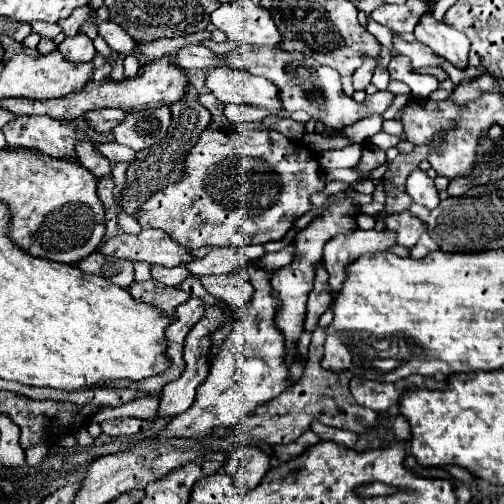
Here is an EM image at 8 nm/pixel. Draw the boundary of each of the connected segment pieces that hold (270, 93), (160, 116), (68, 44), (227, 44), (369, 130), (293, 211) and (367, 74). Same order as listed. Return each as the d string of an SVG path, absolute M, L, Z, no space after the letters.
M215 67L205 75L205 87L223 103L249 103L267 109L281 109L277 87L247 71Z
M169 107L145 109L143 113L131 113L123 123L119 123L113 129L113 135L117 143L123 143L133 151L143 151L167 135L169 123L171 123Z
M77 33L75 37L67 37L57 49L69 61L91 61L95 57L95 47L85 33Z
M206 40L204 42L201 43L202 46L211 49L212 51L214 51L217 54L225 54L225 53L229 53L229 51L233 51L233 49L235 49L235 47L238 46L237 43L235 43L234 41L231 40L227 40L225 42L222 43L217 43L213 40Z
M371 115L367 119L361 119L357 121L355 125L351 127L345 127L341 131L333 131L329 133L329 137L343 137L343 139L349 139L351 143L363 143L367 141L369 137L373 137L375 133L379 133L379 125L383 123L383 119L379 115Z
M205 129L183 163L183 177L149 197L139 207L139 225L143 229L161 229L173 241L187 249L199 247L243 247L249 243L281 241L295 219L311 209L309 197L325 185L319 179L319 163L303 145L277 131L221 131Z
M363 57L363 63L361 67L353 73L353 85L355 89L365 89L369 83L371 83L371 75L373 75L373 69L375 69L377 61L373 57Z

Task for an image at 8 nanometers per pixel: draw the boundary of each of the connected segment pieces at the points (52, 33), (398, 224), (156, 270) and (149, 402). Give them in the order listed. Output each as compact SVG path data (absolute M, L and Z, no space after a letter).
M37 21L35 25L31 25L31 29L33 29L33 33L37 33L41 37L49 37L49 39L53 39L53 37L57 37L61 33L57 23L51 25L51 23L43 23L43 21Z
M391 213L385 219L385 227L393 229L397 233L397 243L405 245L405 247L413 247L419 237L427 231L427 225L423 225L423 221L419 221L419 217L415 217L413 213Z
M153 265L151 267L151 277L167 287L177 287L183 279L187 279L189 271L185 269L185 265L179 265L179 267L161 267L161 265Z
M143 397L143 399L135 399L131 403L125 403L121 407L115 407L115 409L97 411L93 421L101 423L107 419L119 419L119 417L135 417L135 419L143 419L143 421L155 421L157 409L159 409L159 399Z

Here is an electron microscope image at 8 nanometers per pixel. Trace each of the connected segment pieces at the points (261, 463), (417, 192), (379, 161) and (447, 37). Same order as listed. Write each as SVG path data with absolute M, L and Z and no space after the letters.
M241 447L231 453L223 471L233 477L237 489L253 489L269 469L269 455L257 447Z
M417 169L417 171L413 171L409 175L407 193L413 197L415 203L421 203L421 205L425 205L429 209L435 209L439 205L439 201L441 201L439 191L433 185L433 179L421 169Z
M365 143L365 145L363 145L363 151L365 151L365 153L361 153L361 159L359 159L359 163L355 165L355 169L357 169L359 173L363 173L363 179L369 179L369 173L371 173L375 167L383 165L385 153L383 153L381 147L377 147L377 145L373 145L373 143Z
M427 13L421 23L413 31L415 39L425 43L435 51L435 55L447 59L453 67L465 71L467 69L467 53L469 53L469 41L463 33L455 31L453 27L445 25L443 21L437 23L433 19L433 13Z

